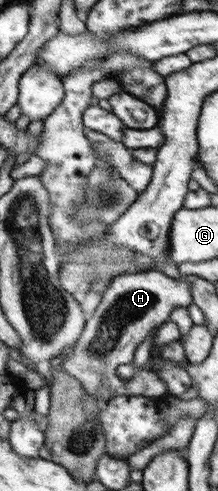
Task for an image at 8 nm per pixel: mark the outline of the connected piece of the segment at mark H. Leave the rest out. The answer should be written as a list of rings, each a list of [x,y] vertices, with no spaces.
[[[155,270],[119,274],[112,279],[96,311],[87,319],[84,333],[61,364],[61,369],[74,376],[79,383],[99,386],[101,378],[113,378],[115,368],[134,361],[137,346],[153,328],[159,328],[170,320],[174,308],[188,307],[192,303],[190,286],[184,277],[173,280]]]

